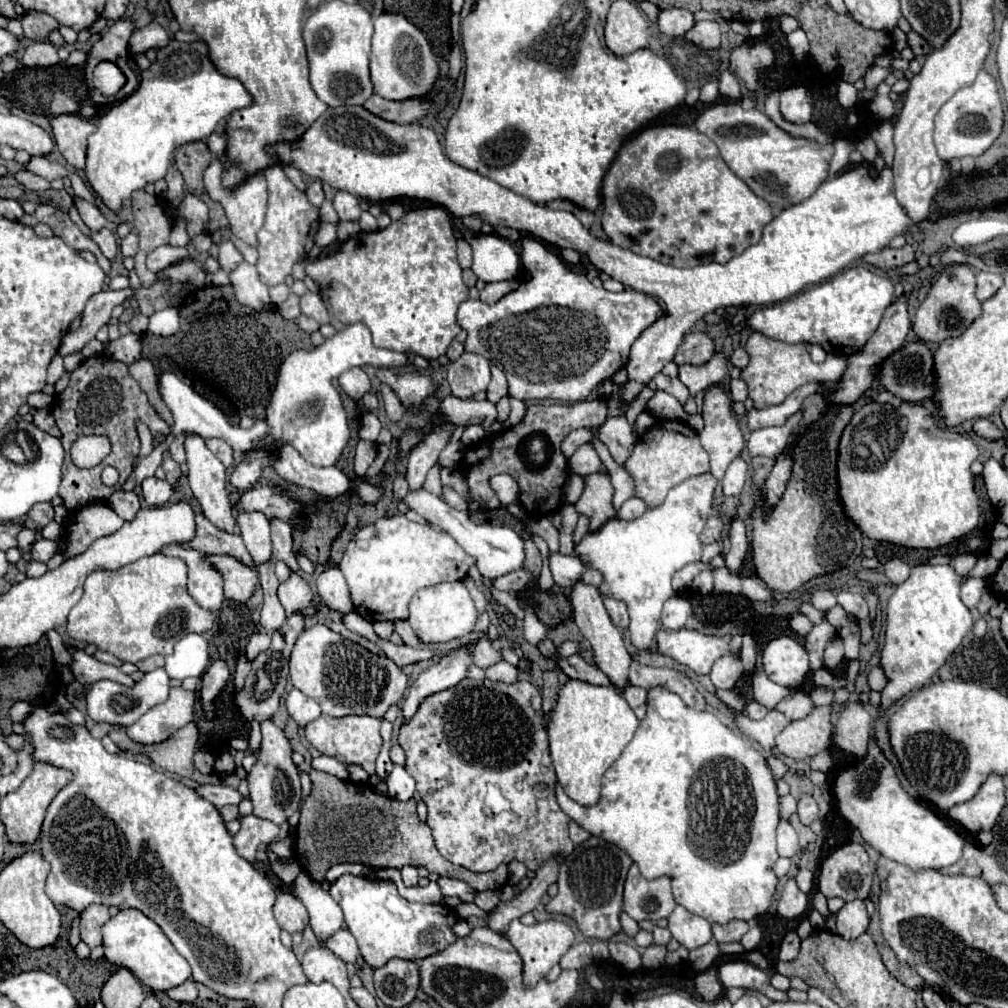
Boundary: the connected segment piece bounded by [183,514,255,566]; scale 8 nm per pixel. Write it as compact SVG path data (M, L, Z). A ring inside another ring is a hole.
M203 514L197 516L197 540L193 540L193 544L183 544L183 546L197 548L207 554L227 554L249 566L255 564L241 540L241 536L229 536L227 532L213 528L213 524L209 524L209 520Z

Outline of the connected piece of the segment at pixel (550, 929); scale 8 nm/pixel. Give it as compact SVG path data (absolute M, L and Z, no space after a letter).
M513 920L509 926L509 942L523 960L523 986L533 988L569 950L573 942L573 932L565 922L559 920L547 920L533 926L523 926L519 920Z

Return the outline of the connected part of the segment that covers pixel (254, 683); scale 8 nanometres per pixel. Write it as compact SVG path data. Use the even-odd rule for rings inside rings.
M289 616L285 626L275 630L273 632L273 638L271 638L271 646L269 650L261 652L253 662L251 662L251 672L243 684L241 690L235 692L235 706L241 714L241 718L245 722L263 722L263 720L269 720L277 714L279 710L279 702L281 702L281 696L285 692L285 684L287 684L287 678L289 678L289 654L293 650L293 644L297 640L297 636L303 632L303 616Z

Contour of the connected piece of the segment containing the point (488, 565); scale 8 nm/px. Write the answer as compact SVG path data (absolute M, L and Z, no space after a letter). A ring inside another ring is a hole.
M419 488L419 490L413 490L413 492L407 492L407 496L403 498L403 502L415 510L417 514L421 514L427 522L443 528L449 536L453 536L467 554L471 554L475 560L477 560L477 568L479 572L493 580L493 578L499 578L507 572L513 572L513 570L519 570L523 566L523 560L525 560L525 554L523 554L523 538L507 528L507 526L491 526L491 524L475 524L471 522L469 514L467 512L459 512L459 510L453 510L451 506L447 506L441 498L429 494L427 490Z

